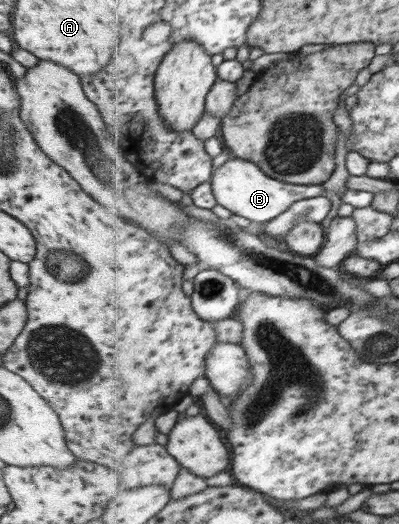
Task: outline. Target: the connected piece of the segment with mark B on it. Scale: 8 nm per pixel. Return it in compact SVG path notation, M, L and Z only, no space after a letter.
M239 157L225 161L216 168L210 181L215 198L221 206L233 214L264 224L287 212L295 202L321 196L325 192L322 185L298 185L271 178L258 163Z

